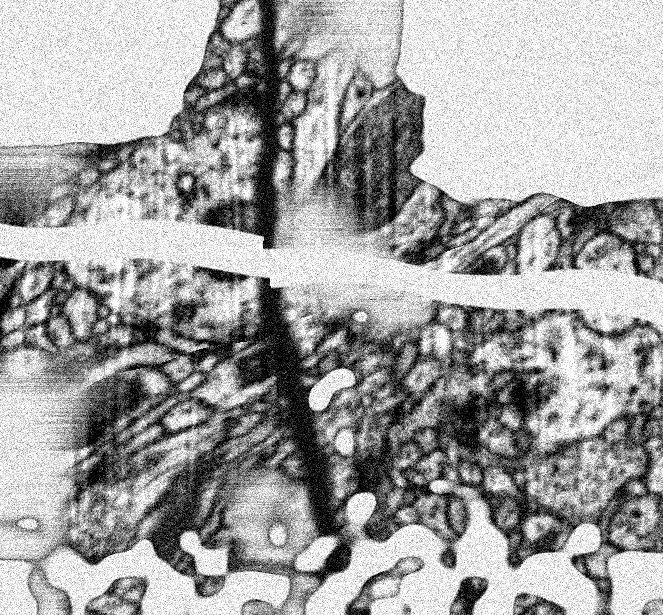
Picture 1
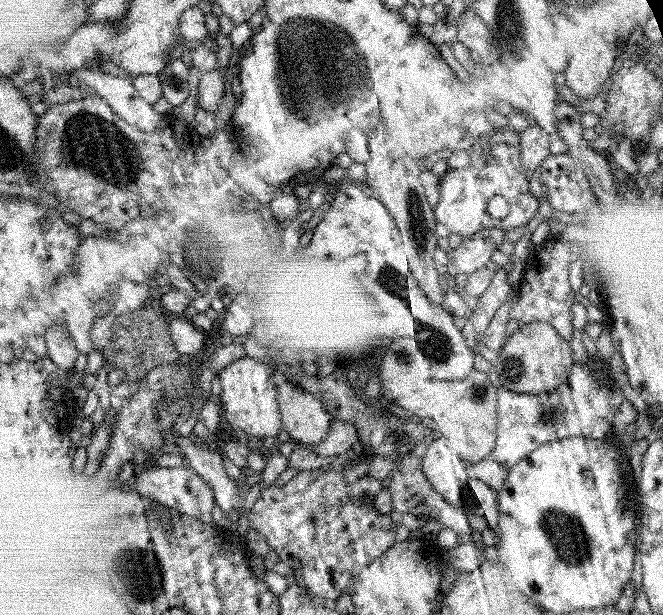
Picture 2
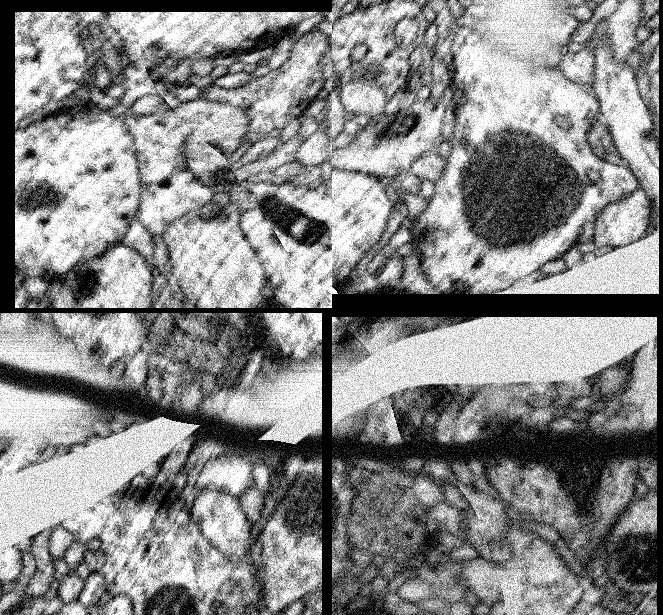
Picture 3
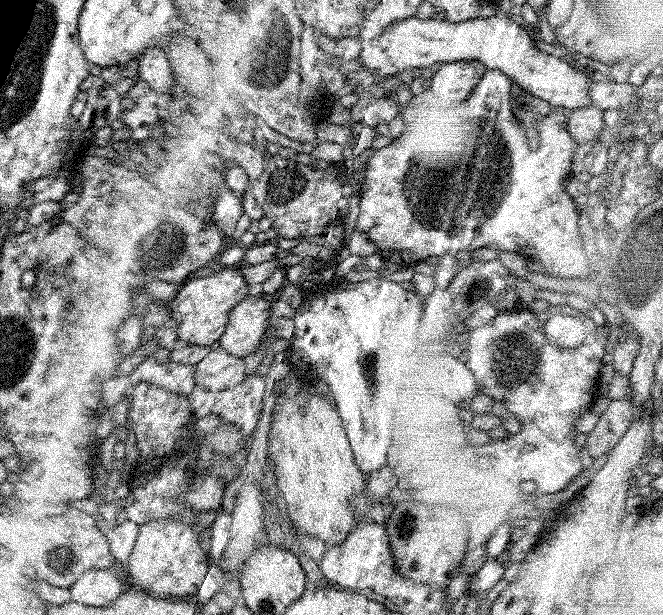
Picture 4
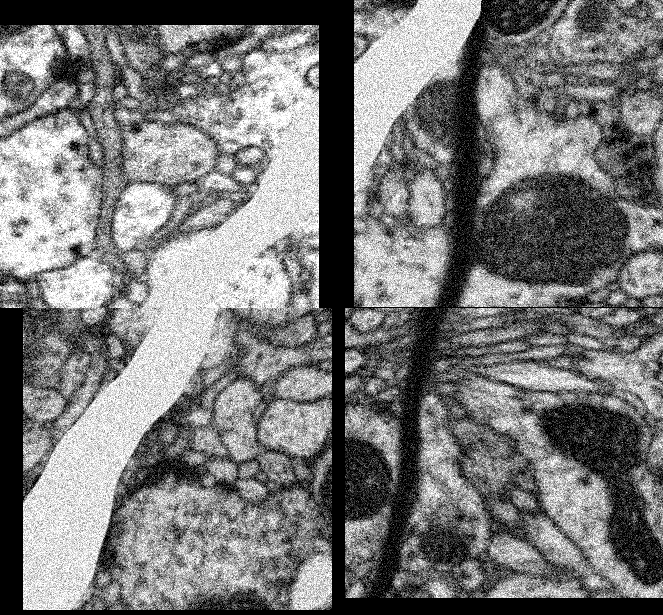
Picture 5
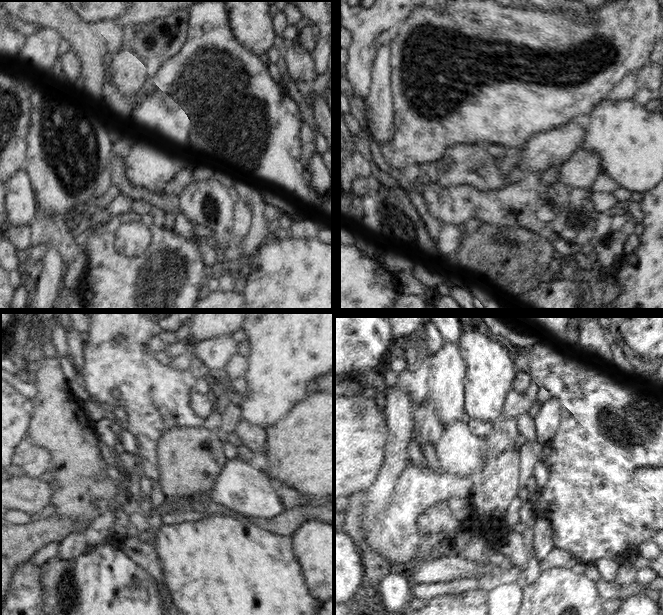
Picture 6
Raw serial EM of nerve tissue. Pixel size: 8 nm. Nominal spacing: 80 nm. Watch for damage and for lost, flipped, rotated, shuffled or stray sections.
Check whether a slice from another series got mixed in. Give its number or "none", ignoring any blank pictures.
1

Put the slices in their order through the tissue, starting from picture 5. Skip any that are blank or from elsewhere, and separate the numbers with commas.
5, 6, 4, 3, 2

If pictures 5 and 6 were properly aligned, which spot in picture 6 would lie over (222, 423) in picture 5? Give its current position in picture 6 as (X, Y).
(485, 467)

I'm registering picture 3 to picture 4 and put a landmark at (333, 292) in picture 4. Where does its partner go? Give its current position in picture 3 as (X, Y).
(340, 278)

